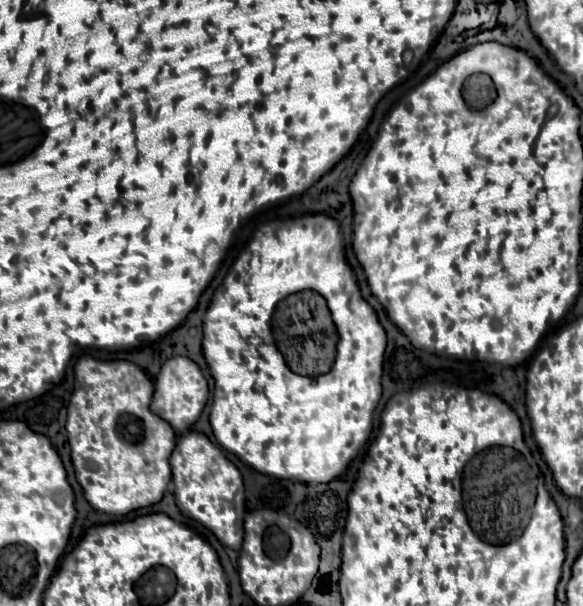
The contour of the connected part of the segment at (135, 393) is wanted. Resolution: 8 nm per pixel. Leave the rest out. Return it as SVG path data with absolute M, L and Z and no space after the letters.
M81 357L75 365L75 389L67 407L67 437L71 445L71 459L75 477L83 487L85 499L93 509L127 515L135 509L149 507L163 499L163 493L171 481L169 457L175 447L175 431L159 415L151 413L153 381L129 361L97 361L93 357Z

